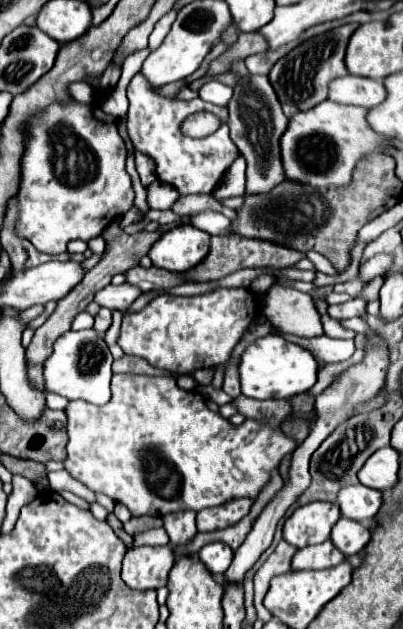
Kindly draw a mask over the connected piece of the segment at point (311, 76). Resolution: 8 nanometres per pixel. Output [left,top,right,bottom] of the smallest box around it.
[269,24,359,110]

